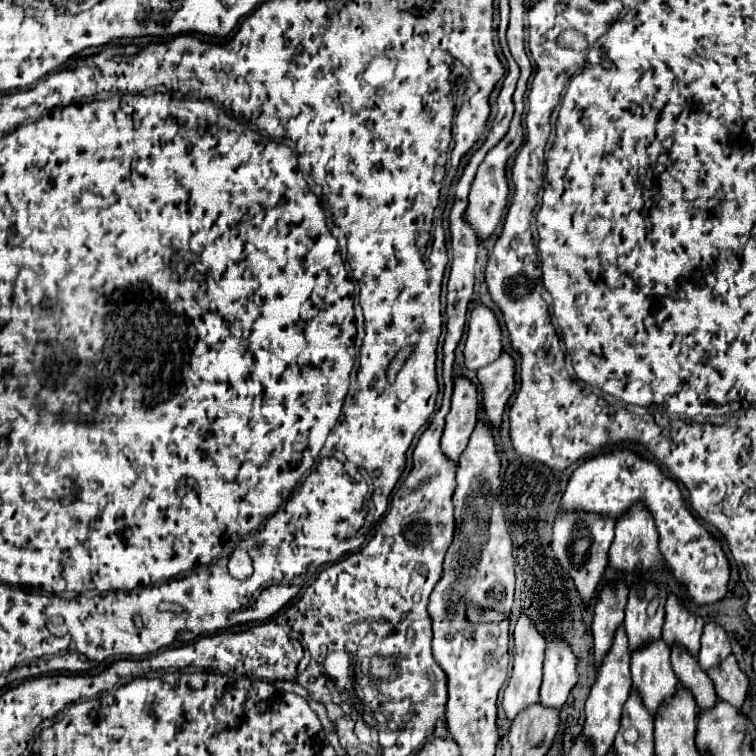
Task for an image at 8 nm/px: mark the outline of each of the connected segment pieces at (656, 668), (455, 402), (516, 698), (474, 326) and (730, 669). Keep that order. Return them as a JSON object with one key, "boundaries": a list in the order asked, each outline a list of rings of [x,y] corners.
{"boundaries":[[[[657,638],[653,640],[653,644],[645,644],[645,648],[641,648],[641,652],[633,652],[631,656],[631,674],[633,674],[633,688],[643,696],[645,706],[657,714],[657,710],[661,708],[661,704],[677,690],[677,676],[673,676],[673,668],[669,662],[669,646],[665,644],[665,640]]],[[[455,376],[453,384],[455,386],[451,396],[451,410],[447,414],[441,448],[451,460],[457,462],[475,428],[479,408],[477,408],[477,386],[469,378]]],[[[521,614],[513,632],[513,674],[503,694],[503,710],[509,720],[513,720],[525,706],[535,704],[539,700],[539,686],[543,676],[543,654],[545,654],[545,638],[537,630],[535,620],[527,614]]],[[[483,304],[471,310],[469,336],[465,344],[465,364],[471,370],[479,370],[491,364],[501,354],[501,326],[495,312]]],[[[729,654],[729,658],[725,658],[717,668],[711,668],[709,676],[715,682],[715,690],[721,700],[733,704],[735,708],[743,706],[749,688],[749,678],[739,668],[737,658],[733,654]]]]}

